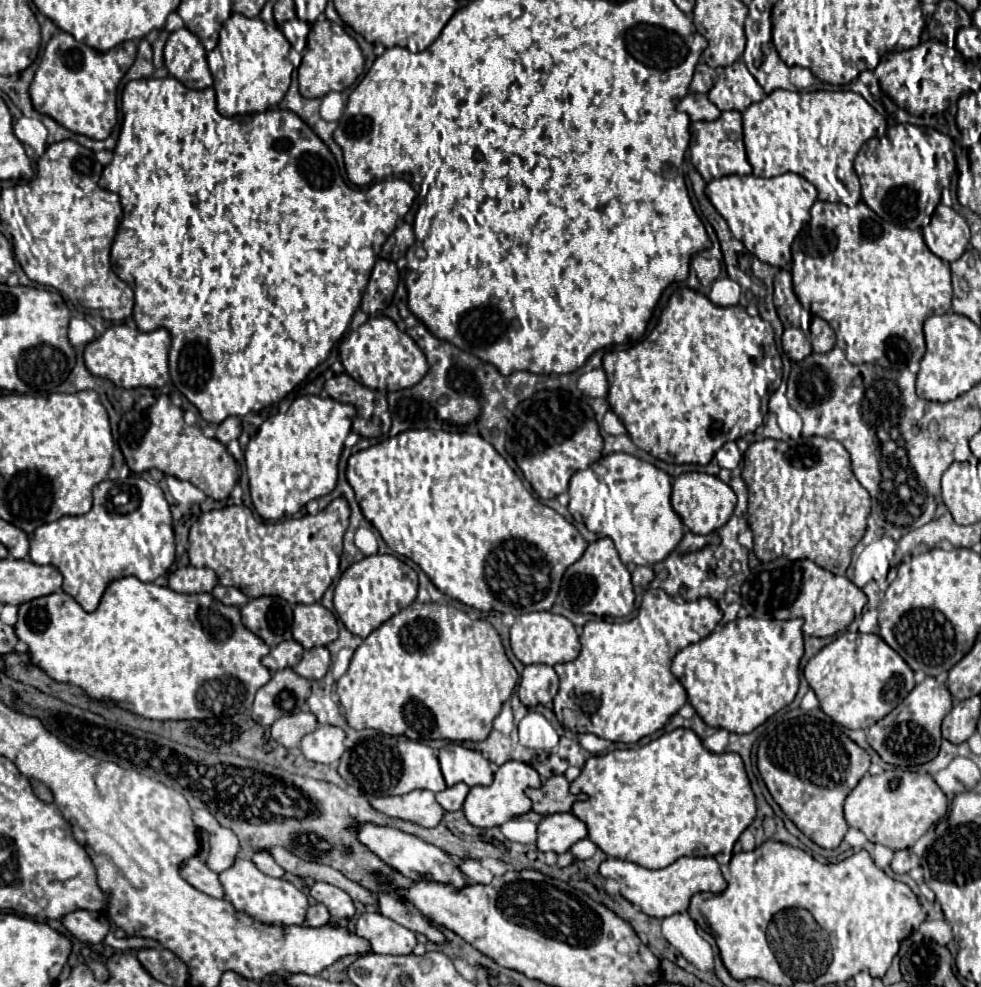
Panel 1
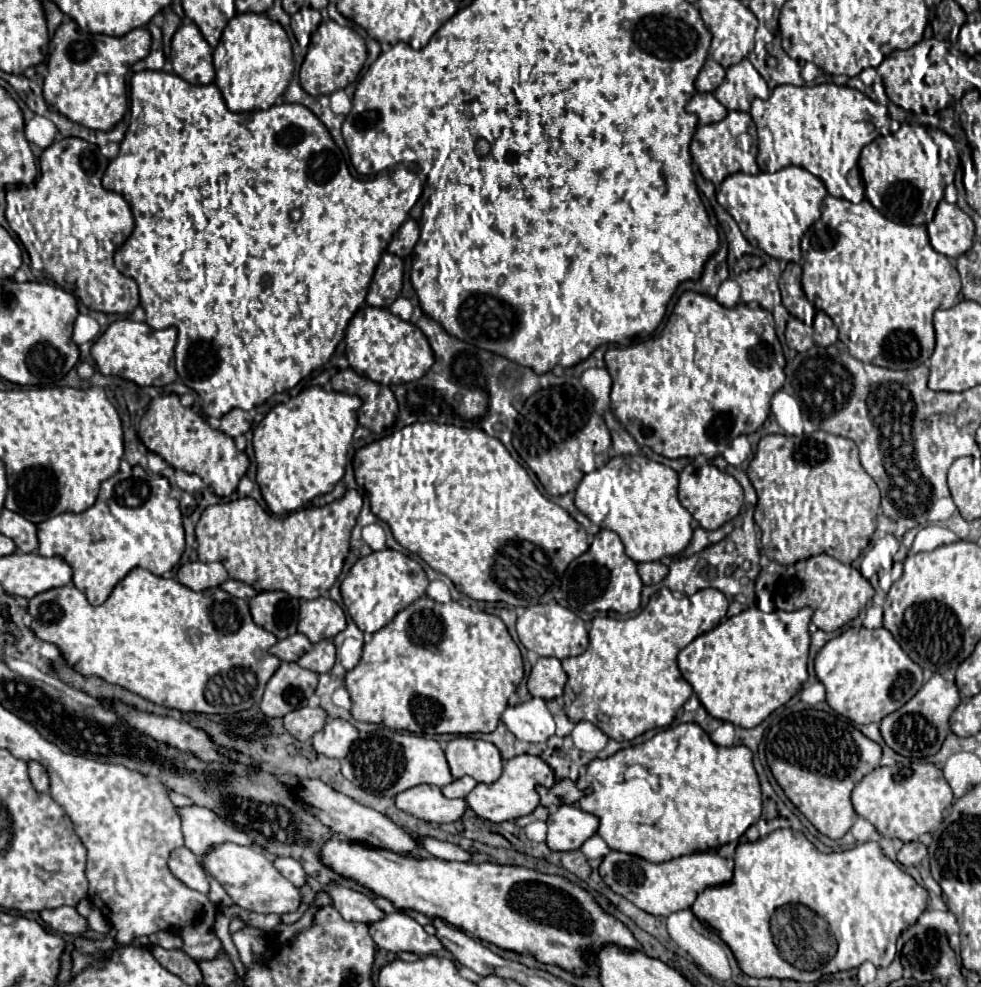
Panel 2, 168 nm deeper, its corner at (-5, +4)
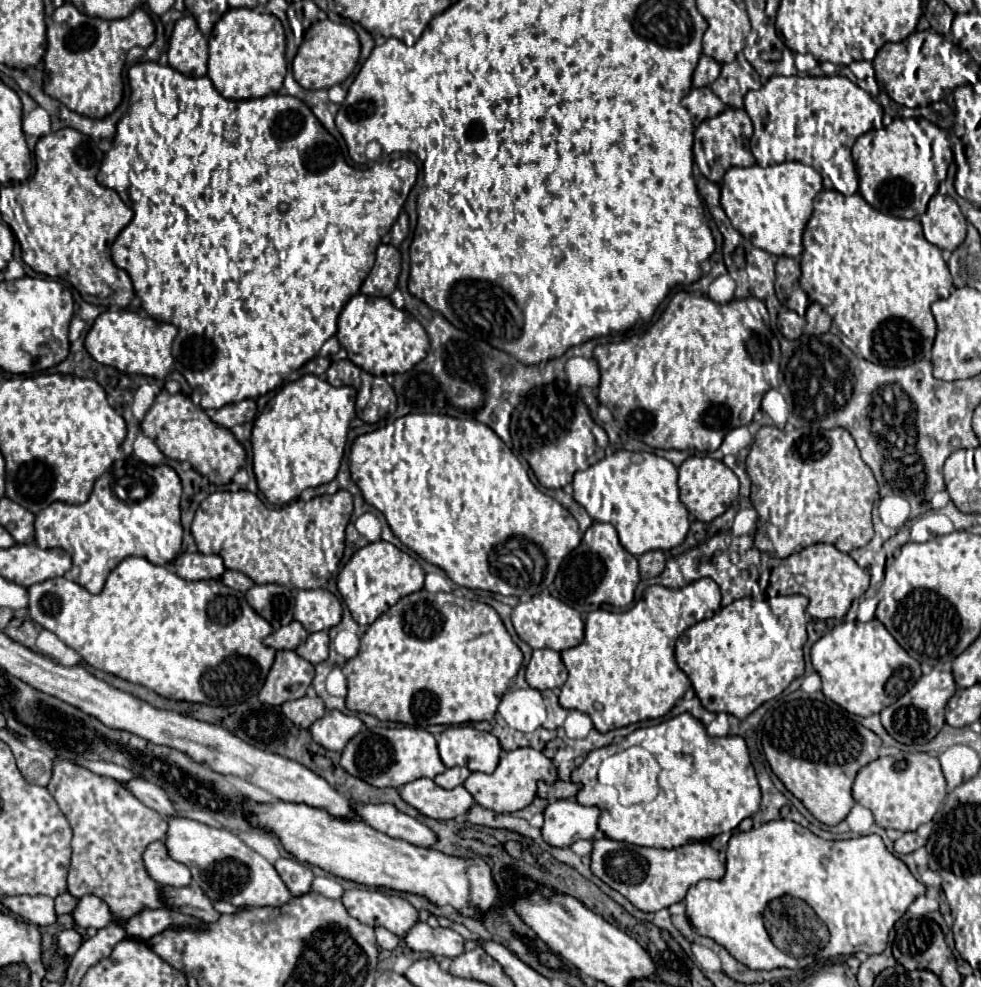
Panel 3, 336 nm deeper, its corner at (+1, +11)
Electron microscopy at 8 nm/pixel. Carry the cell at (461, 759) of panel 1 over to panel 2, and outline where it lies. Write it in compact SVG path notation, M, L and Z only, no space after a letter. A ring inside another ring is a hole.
M455 737L449 741L445 755L453 779L469 775L477 783L495 783L501 777L501 757L493 743L471 737Z

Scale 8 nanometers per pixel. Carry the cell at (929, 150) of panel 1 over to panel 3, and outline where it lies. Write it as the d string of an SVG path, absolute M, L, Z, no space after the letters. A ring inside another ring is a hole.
M895 117L889 126L884 126L881 130L869 130L867 134L859 136L855 146L851 148L851 154L859 178L861 196L879 212L899 218L909 218L913 216L913 212L915 216L926 212L929 200L938 191L939 183L946 179L949 165L953 161L948 132L924 118Z

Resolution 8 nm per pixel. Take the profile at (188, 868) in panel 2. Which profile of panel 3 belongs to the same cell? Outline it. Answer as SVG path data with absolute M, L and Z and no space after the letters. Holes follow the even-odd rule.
M161 840L149 844L143 852L143 864L149 876L159 884L169 886L189 886L191 884L191 872L185 868L185 864L175 862L169 858L167 848Z

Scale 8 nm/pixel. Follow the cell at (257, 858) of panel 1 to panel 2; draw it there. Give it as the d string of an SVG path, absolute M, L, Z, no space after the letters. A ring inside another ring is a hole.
M277 857L277 859L273 859L273 865L275 865L275 869L277 869L285 879L289 879L295 887L301 887L301 885L305 883L305 871L303 871L303 867L301 867L295 859Z

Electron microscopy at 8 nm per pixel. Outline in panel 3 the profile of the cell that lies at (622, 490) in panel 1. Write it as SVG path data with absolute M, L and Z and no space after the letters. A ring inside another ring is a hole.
M617 450L611 456L605 456L597 464L589 466L587 470L579 470L573 478L573 498L587 510L587 514L597 522L609 522L617 528L619 540L627 552L633 556L641 556L651 550L671 550L683 544L689 532L689 512L679 500L679 486L677 486L677 468L652 452L627 452Z

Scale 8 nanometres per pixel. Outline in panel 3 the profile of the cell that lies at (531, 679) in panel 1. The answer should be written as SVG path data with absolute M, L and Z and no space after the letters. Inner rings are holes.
M549 648L533 650L531 662L525 670L525 678L531 688L547 690L563 686L567 680L567 668L561 660L561 654Z

